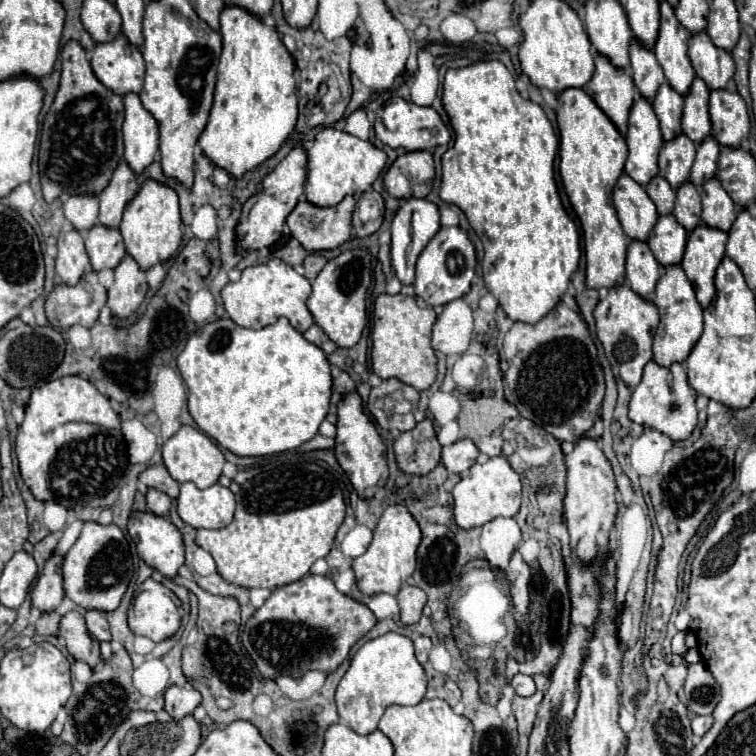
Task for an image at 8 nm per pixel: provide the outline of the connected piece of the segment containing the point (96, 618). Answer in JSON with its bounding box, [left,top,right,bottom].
[84,612,110,640]

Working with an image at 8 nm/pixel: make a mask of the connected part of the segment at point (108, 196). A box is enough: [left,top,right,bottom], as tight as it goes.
[100,160,138,228]

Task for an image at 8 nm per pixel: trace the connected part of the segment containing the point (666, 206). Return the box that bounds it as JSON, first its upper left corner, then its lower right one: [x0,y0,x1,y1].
[646,176,676,214]

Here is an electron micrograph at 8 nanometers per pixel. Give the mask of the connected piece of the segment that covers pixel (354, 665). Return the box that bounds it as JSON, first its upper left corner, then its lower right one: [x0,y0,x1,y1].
[336,632,426,734]

